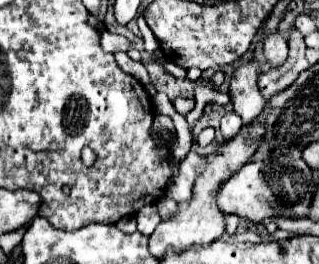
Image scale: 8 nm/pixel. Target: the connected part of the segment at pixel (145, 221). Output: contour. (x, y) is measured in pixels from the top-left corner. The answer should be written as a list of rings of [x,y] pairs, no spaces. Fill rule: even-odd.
[[[154,203],[144,207],[144,209],[140,209],[136,217],[138,217],[138,231],[144,233],[144,235],[152,235],[152,231],[160,223],[160,215],[158,215],[158,209],[156,209]]]

